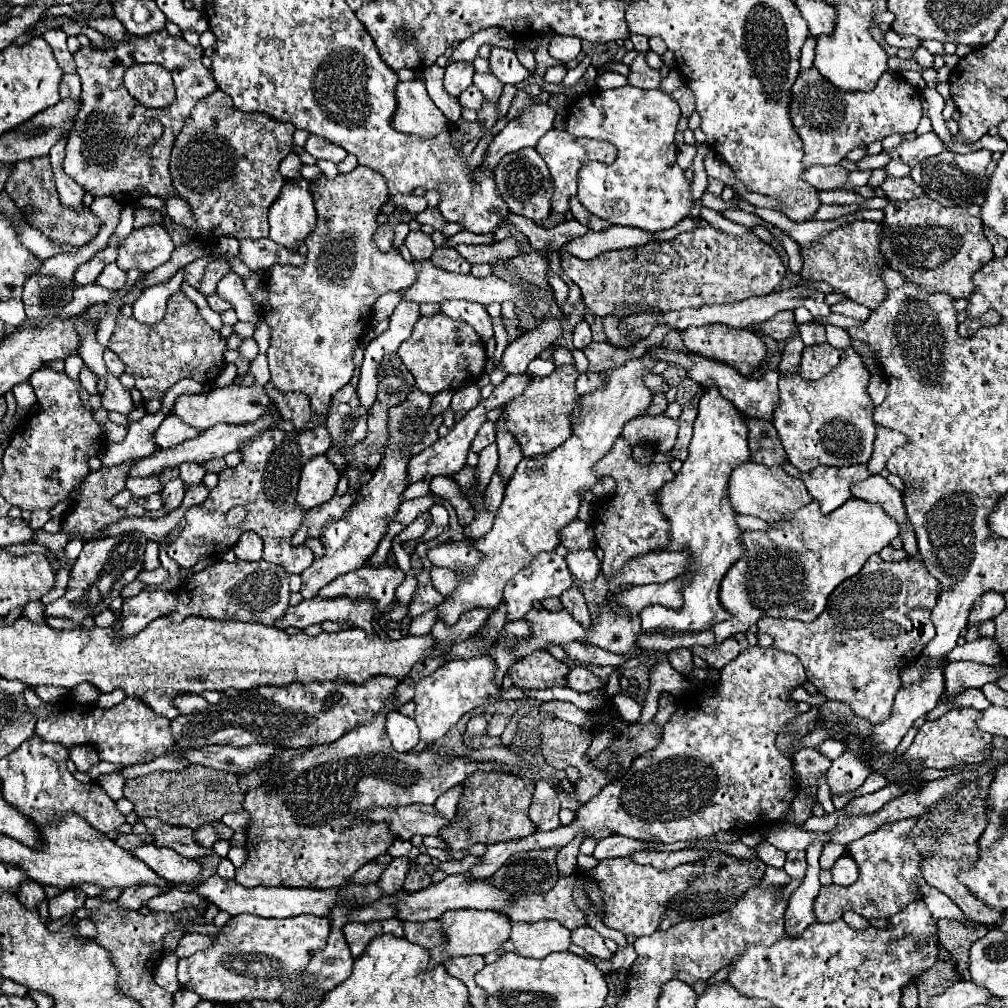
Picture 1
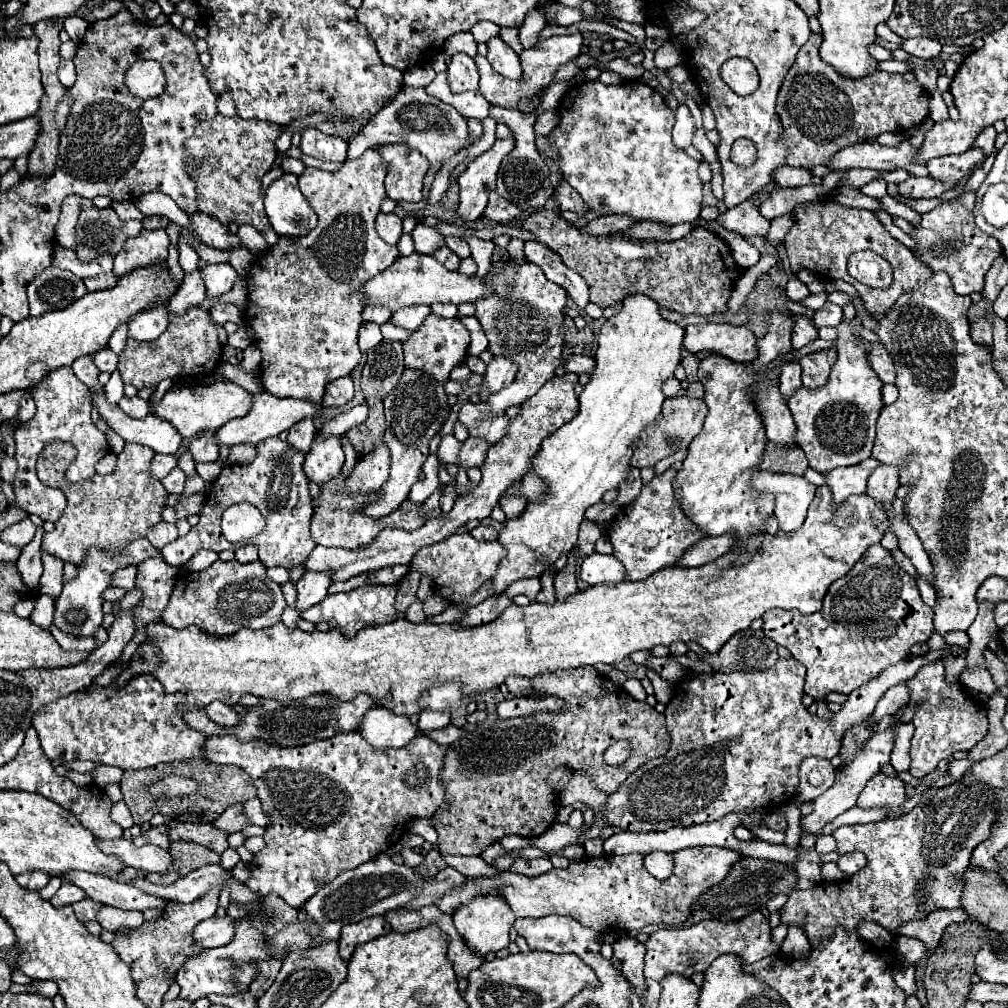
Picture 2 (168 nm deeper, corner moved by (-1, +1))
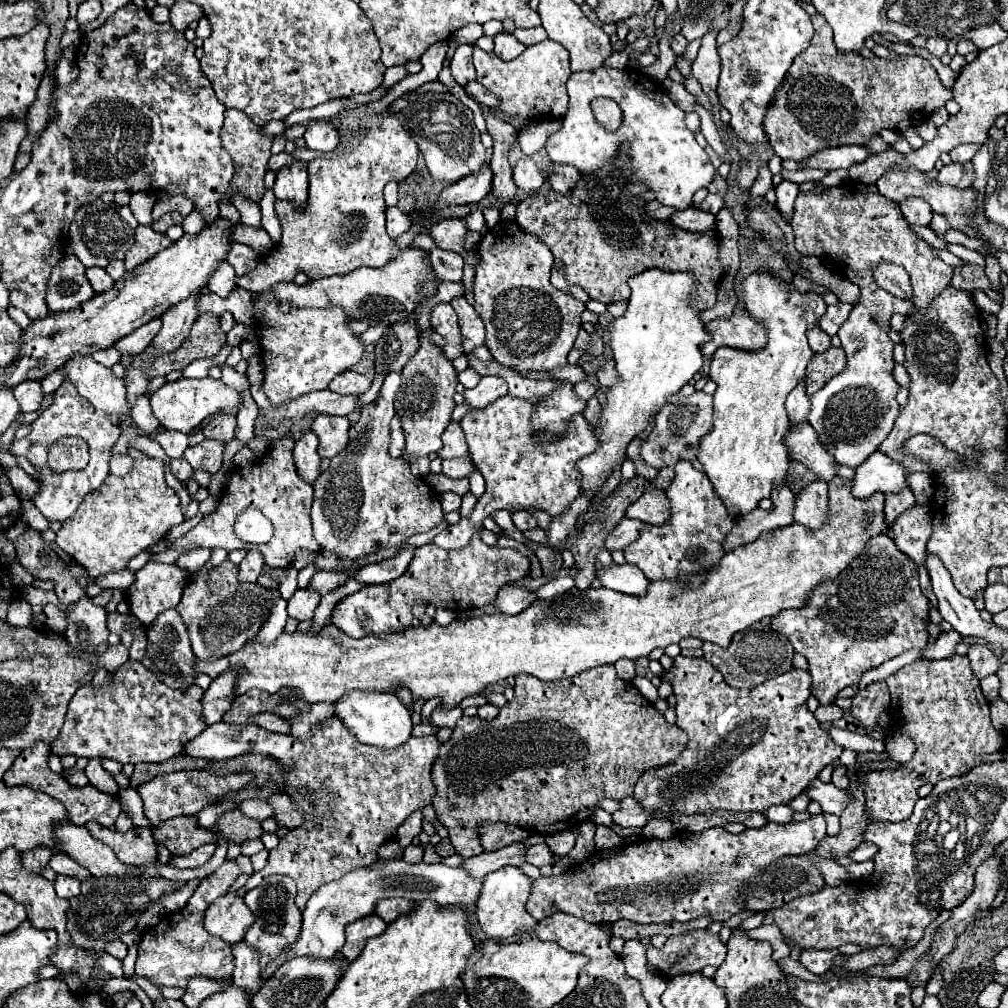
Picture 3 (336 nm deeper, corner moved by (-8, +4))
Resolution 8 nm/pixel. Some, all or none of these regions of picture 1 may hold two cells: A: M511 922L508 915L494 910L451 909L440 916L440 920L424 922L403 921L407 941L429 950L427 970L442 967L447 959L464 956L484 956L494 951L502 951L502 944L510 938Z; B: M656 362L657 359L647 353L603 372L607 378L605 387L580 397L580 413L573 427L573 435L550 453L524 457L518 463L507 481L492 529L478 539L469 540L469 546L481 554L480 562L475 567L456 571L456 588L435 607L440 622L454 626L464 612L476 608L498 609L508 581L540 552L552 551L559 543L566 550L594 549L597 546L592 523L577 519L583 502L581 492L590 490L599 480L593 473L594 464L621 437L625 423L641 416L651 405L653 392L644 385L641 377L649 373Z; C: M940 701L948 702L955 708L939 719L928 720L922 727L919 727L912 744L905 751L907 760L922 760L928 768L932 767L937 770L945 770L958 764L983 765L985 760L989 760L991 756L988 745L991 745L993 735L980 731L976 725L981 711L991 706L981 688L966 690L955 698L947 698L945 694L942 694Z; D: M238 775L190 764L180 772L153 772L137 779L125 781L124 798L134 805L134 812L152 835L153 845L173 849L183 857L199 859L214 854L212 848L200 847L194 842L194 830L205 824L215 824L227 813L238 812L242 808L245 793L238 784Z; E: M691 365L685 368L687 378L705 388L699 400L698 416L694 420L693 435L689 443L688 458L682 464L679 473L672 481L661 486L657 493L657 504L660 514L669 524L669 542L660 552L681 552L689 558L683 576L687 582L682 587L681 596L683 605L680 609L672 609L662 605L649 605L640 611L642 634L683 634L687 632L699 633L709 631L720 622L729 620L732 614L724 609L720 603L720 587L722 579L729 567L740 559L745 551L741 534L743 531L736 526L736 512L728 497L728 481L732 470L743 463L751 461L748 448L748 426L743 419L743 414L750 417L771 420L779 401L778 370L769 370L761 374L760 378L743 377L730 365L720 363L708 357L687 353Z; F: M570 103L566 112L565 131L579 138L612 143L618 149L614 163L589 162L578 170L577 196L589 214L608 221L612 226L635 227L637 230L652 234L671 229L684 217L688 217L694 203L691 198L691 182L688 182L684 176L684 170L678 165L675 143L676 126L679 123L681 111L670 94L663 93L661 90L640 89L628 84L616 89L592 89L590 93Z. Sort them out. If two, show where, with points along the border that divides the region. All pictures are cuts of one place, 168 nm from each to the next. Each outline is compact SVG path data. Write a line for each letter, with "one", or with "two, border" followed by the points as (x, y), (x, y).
A: two, border (438, 921), (441, 941), (428, 949)
B: two, border (576, 519), (574, 518), (568, 522), (558, 532), (560, 542)
C: two, border (955, 708), (973, 706), (980, 712)
D: two, border (142, 818), (157, 817), (168, 824), (185, 826), (193, 830)
E: two, border (705, 388), (714, 387), (742, 414)
F: one

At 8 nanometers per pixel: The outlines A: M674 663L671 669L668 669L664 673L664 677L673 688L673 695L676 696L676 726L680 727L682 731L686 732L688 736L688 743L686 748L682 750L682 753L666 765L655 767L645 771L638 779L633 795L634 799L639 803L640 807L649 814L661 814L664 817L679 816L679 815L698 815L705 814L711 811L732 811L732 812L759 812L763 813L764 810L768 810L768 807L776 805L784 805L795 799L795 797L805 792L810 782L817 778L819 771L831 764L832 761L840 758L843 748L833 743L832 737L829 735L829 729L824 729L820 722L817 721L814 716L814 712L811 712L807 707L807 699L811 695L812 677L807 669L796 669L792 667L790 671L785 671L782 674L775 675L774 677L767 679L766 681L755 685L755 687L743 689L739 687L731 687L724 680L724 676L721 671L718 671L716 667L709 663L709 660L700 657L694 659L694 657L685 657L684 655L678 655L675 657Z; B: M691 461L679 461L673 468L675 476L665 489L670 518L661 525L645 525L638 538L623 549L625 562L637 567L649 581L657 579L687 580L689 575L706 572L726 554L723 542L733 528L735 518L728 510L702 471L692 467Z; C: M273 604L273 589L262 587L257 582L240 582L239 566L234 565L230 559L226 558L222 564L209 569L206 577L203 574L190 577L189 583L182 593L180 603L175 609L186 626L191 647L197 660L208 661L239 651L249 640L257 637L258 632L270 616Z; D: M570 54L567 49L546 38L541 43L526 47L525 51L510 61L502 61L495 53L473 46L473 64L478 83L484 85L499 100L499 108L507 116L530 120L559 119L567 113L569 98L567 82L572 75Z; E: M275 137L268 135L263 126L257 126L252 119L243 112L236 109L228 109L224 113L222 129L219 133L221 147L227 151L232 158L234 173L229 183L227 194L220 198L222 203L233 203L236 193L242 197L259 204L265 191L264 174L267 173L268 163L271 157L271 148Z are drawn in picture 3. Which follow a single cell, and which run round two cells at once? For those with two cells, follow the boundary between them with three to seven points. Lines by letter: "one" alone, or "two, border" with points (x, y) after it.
A: one
B: one
C: one
D: one
E: one

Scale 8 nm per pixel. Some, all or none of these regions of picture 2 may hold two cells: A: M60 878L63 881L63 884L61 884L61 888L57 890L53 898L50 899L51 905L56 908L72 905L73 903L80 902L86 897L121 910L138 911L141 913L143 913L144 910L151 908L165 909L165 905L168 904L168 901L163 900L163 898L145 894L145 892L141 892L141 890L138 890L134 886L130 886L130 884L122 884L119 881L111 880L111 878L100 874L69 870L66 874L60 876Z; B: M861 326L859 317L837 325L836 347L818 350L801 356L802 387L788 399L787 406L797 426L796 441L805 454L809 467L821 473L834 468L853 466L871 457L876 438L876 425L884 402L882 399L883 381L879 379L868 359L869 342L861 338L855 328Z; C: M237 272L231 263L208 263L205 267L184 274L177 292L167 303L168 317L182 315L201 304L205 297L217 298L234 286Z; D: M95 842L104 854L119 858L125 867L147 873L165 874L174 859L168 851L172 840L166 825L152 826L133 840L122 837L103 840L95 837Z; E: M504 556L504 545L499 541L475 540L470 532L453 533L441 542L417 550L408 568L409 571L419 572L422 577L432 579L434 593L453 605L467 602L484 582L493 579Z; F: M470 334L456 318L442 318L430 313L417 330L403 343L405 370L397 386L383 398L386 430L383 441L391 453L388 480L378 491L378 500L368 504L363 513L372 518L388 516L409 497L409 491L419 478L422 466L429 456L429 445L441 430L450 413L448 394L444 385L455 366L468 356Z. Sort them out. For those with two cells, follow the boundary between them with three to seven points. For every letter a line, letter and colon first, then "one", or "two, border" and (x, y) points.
A: two, border (63, 881), (72, 882), (77, 885), (86, 896)
B: two, border (836, 347), (836, 359), (832, 363), (829, 375), (823, 385), (814, 389), (802, 387)
C: two, border (200, 269), (203, 282), (206, 295)
D: two, border (133, 840), (137, 846), (152, 843), (167, 851)
E: one
F: two, border (406, 367), (422, 369), (444, 384)

